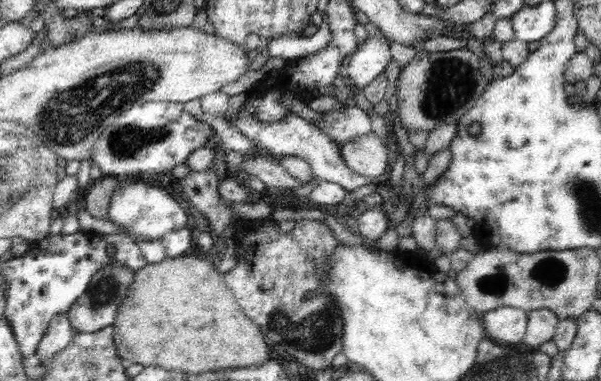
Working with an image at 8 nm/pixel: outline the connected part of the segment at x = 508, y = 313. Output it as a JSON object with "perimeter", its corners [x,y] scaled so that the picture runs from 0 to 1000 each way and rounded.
{"perimeter":[[[834,803],[800,824],[809,885],[819,898],[862,903],[874,887],[879,822],[860,808]]]}

